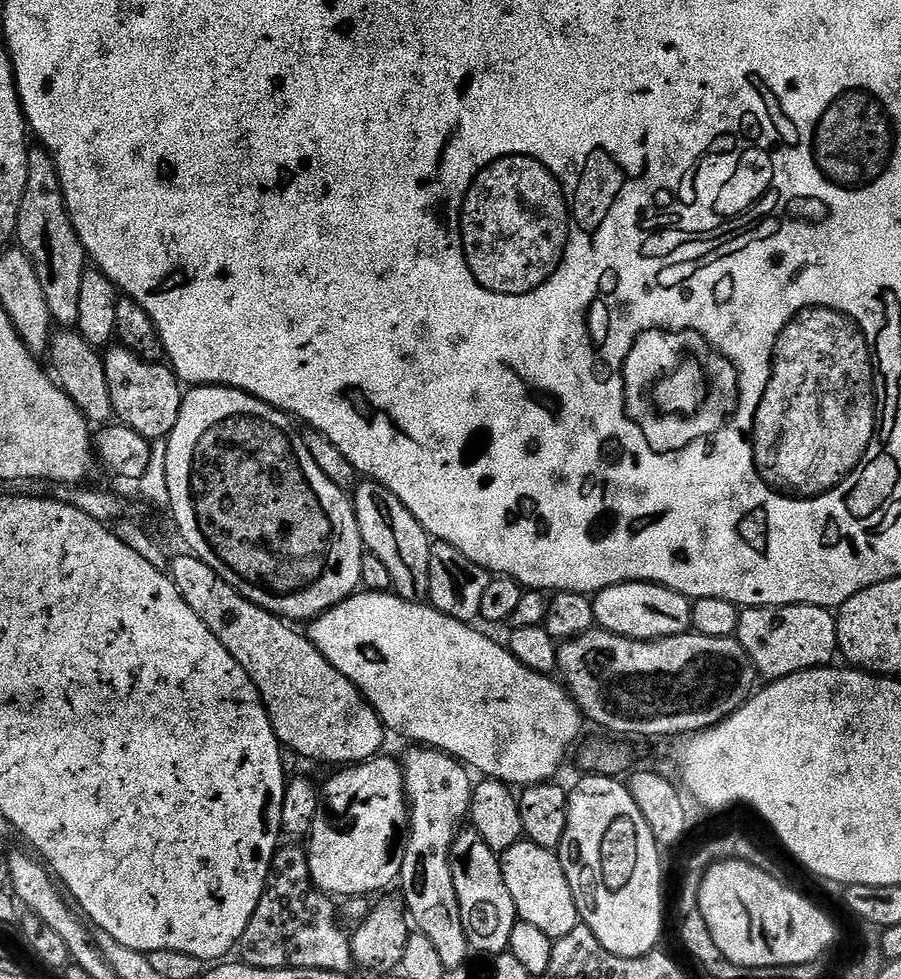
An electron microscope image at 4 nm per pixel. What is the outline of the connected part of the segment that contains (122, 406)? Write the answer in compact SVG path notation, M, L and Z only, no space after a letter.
M123 346L109 347L103 358L115 419L130 426L130 430L138 430L147 440L163 441L174 430L184 401L182 384L176 373L167 363L141 360Z

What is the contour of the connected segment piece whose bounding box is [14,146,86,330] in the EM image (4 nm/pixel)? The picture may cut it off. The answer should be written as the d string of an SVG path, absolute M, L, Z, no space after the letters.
M40 146L33 147L28 153L26 190L18 210L14 240L30 258L34 274L38 274L38 283L46 293L46 303L50 305L53 321L61 329L75 329L78 301L82 295L82 278L86 271L86 253L64 205L62 186L52 154Z

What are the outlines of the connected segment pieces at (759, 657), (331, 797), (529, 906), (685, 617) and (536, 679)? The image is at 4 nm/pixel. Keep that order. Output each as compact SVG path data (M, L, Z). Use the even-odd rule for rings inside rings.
M809 604L745 608L740 614L735 639L746 650L757 673L768 682L781 680L802 670L827 668L835 661L832 659L837 659L840 646L835 615L829 609Z
M387 754L365 760L362 764L344 766L328 785L323 785L318 818L314 818L311 836L306 840L308 865L312 883L329 897L368 898L371 892L383 893L397 883L402 870L404 845L408 830L410 805L404 792L404 769L399 759L391 760Z
M521 838L510 850L499 853L502 878L510 898L514 898L514 910L522 922L530 922L542 930L553 942L566 938L570 930L582 923L574 894L570 894L570 882L566 882L566 870L562 870L559 855L553 849L543 848L527 838Z
M615 584L591 597L594 618L603 631L631 640L683 636L692 628L692 600L660 584Z
M360 590L357 591L356 595L349 596L338 606L326 610L321 616L311 621L307 625L306 635L313 646L327 658L330 666L334 666L334 670L338 670L343 676L350 678L350 682L363 694L368 705L379 714L380 721L383 722L389 733L397 732L398 735L412 740L408 742L415 742L420 746L437 748L440 752L447 752L455 760L471 769L473 773L481 772L479 774L481 777L489 780L500 780L509 786L543 784L555 777L552 775L563 766L568 751L572 747L575 749L581 743L580 735L583 734L584 727L586 727L584 715L581 714L580 707L573 703L572 697L568 694L568 689L564 687L559 679L530 670L525 664L520 664L516 655L503 643L495 644L490 637L483 636L476 629L476 626L462 620L450 618L427 603L411 604L400 596L388 592Z

